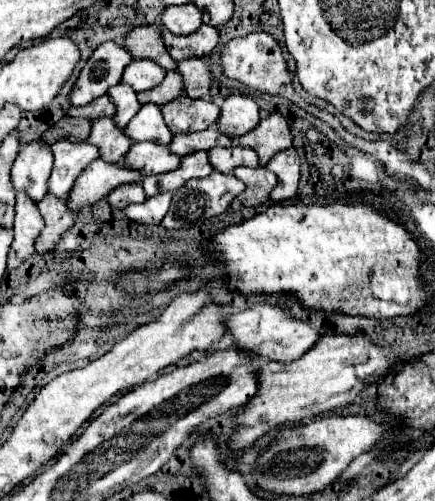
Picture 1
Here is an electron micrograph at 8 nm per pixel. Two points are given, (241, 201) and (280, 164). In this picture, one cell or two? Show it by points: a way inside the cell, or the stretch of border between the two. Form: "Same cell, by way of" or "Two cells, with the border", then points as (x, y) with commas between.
Two cells, with the border (266, 167), (270, 172), (273, 172), (278, 177), (278, 185), (272, 190), (272, 193), (270, 194), (271, 200)

